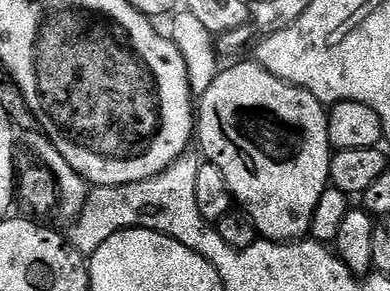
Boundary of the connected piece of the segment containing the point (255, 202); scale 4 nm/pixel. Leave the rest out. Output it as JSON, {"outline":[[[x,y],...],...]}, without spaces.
{"outline":[[[256,62],[222,67],[195,108],[195,140],[205,151],[204,159],[219,166],[234,201],[248,214],[262,240],[292,244],[309,236],[315,206],[330,187],[329,113],[305,88],[275,78]]]}

